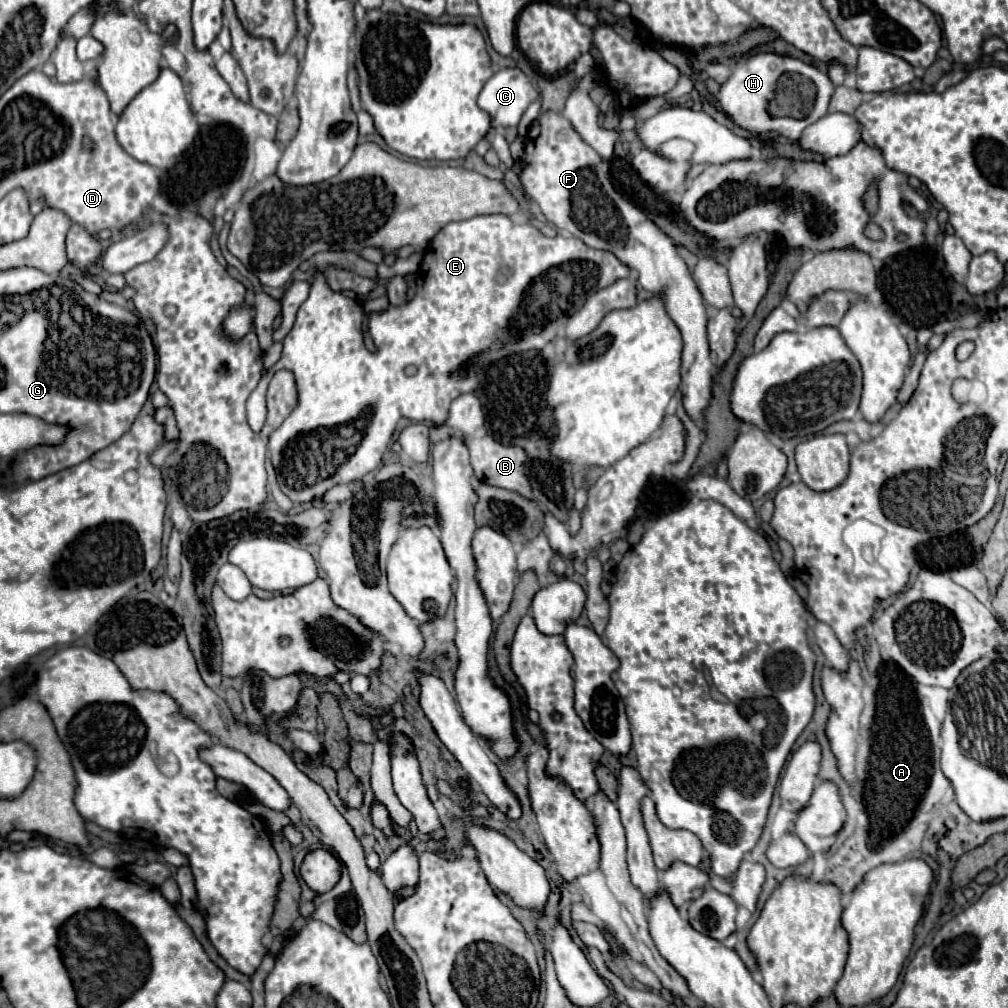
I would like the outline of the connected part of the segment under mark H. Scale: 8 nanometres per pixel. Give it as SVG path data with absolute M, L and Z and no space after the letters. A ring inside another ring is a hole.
M757 54L757 56L751 56L747 60L741 60L733 66L733 74L731 78L721 86L719 94L717 94L717 100L721 104L721 108L725 110L725 114L729 114L733 118L733 122L749 132L759 132L759 134L765 134L765 132L779 132L783 136L787 136L789 140L797 142L799 136L803 134L803 130L807 126L811 126L813 122L821 120L825 114L827 114L827 108L829 108L829 102L833 98L833 92L835 92L835 86L833 82L829 80L827 74L819 72L815 66L809 66L797 58L791 58L791 56L779 56L779 54ZM785 72L795 72L795 74L801 74L805 78L809 78L813 84L819 84L819 96L817 96L817 104L811 112L809 118L805 120L793 120L793 118L779 118L779 116L771 116L769 114L769 102L775 98L777 94L777 80L781 74Z

